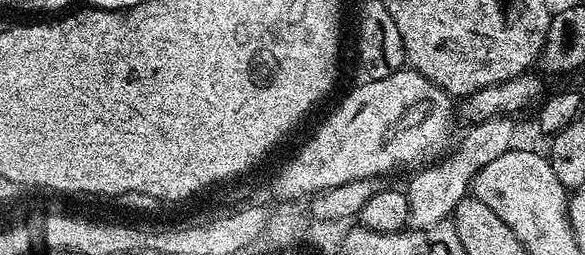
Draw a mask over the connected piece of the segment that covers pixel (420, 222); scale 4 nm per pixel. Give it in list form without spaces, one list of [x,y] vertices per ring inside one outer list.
[[[509,115],[499,117],[489,117],[486,121],[479,121],[468,126],[469,130],[465,133],[465,138],[461,142],[456,142],[455,148],[447,156],[440,161],[418,168],[412,174],[409,185],[407,184],[407,192],[409,195],[409,224],[410,229],[426,229],[427,227],[435,227],[442,223],[448,222],[452,218],[455,207],[470,192],[475,175],[483,167],[487,167],[487,163],[499,159],[499,155],[503,155],[507,150],[514,148],[515,141],[513,136],[516,135],[517,129],[513,126],[514,118]]]

